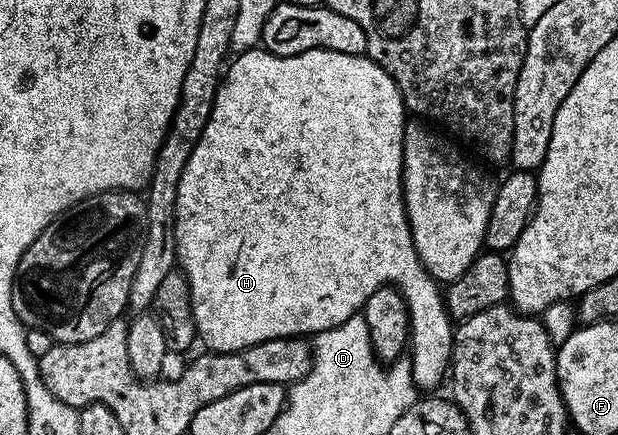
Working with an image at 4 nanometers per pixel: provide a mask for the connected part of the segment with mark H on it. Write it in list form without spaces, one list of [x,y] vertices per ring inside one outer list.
[[[256,46],[256,48],[250,49],[249,52],[242,53],[236,61],[234,60],[227,65],[226,71],[223,73],[220,85],[216,91],[216,97],[214,98],[214,110],[210,110],[210,122],[206,122],[206,130],[202,130],[202,138],[198,138],[198,146],[194,146],[194,154],[190,154],[190,162],[186,162],[186,170],[182,170],[182,182],[178,182],[176,258],[179,271],[183,272],[190,286],[192,313],[194,314],[199,343],[201,345],[204,343],[203,347],[213,352],[237,352],[243,348],[254,346],[258,342],[266,342],[274,338],[286,338],[287,336],[308,338],[322,330],[330,330],[334,326],[346,322],[346,318],[357,315],[363,309],[366,298],[370,298],[370,294],[374,294],[374,290],[385,286],[395,286],[404,295],[404,304],[408,308],[410,352],[412,348],[410,363],[412,365],[413,382],[415,382],[417,389],[420,390],[424,390],[424,388],[436,388],[443,380],[445,383],[452,363],[452,333],[454,331],[454,324],[448,315],[448,309],[444,306],[441,285],[433,280],[432,275],[425,270],[424,263],[418,258],[416,247],[412,241],[412,231],[408,225],[408,212],[404,209],[404,125],[406,123],[406,109],[398,86],[392,81],[390,74],[386,74],[386,70],[382,70],[372,60],[369,60],[367,55],[355,56],[354,54],[342,54],[334,50],[322,50],[319,48],[318,50],[306,50],[302,54],[294,54],[293,56],[279,56],[273,52],[265,52],[263,47]]]

